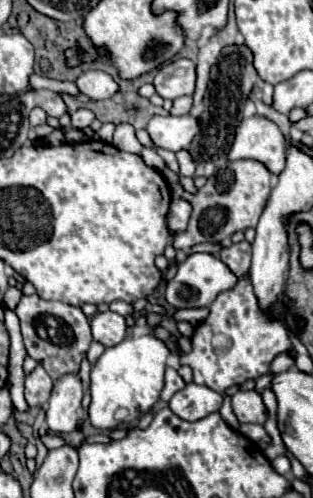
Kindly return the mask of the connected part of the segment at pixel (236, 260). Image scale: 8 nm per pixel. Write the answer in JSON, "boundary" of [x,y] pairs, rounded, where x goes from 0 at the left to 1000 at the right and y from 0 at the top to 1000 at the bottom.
{"boundary":[[[789,484],[744,488],[738,496],[712,496],[700,508],[706,524],[764,556],[757,572],[738,584],[700,588],[693,600],[668,616],[668,637],[629,653],[617,673],[617,705],[585,713],[578,725],[617,741],[617,769],[655,773],[706,793],[744,773],[770,773],[796,761],[827,761],[853,749],[859,729],[879,713],[923,705],[942,713],[930,677],[891,637],[866,629],[904,629],[911,612],[885,608],[866,624],[834,624],[821,612],[821,596],[808,588],[802,564],[783,556],[802,532],[802,492]]]}

